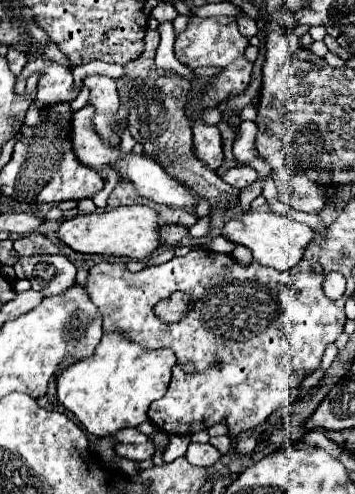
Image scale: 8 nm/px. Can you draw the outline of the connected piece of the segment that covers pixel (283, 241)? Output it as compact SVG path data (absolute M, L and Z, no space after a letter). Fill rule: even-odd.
M247 211L247 213L241 213L233 219L229 219L223 225L221 235L225 239L233 241L235 245L245 245L247 249L251 249L253 259L257 263L261 263L265 267L273 267L277 271L289 271L293 265L299 263L303 249L313 239L313 229L305 223L289 221L287 217L271 213L271 211Z

